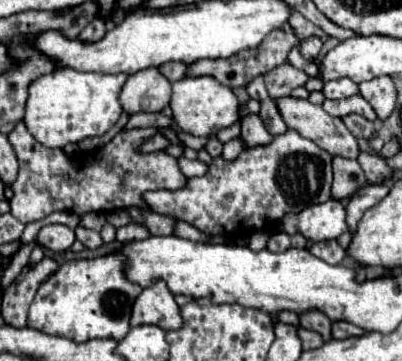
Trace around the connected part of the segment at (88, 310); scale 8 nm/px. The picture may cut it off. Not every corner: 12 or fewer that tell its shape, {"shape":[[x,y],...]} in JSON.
{"shape":[[121,254],[65,262],[27,326],[123,340],[141,286]]}

